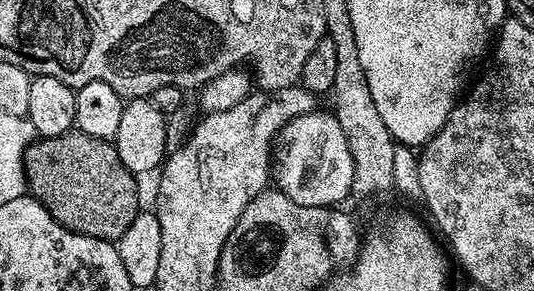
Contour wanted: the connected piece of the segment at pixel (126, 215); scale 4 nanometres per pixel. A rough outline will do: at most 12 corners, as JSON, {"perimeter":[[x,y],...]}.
{"perimeter":[[34,141],[29,193],[72,232],[116,242],[142,210],[115,145]]}

